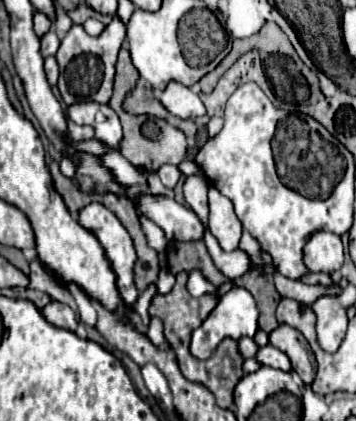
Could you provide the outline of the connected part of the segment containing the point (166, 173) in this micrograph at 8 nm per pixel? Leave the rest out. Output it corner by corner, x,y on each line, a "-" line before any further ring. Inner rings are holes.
162,165
160,167
160,179
162,179
164,187
174,189
176,183
180,181
180,177
182,177
182,173
180,173
180,169
176,165

